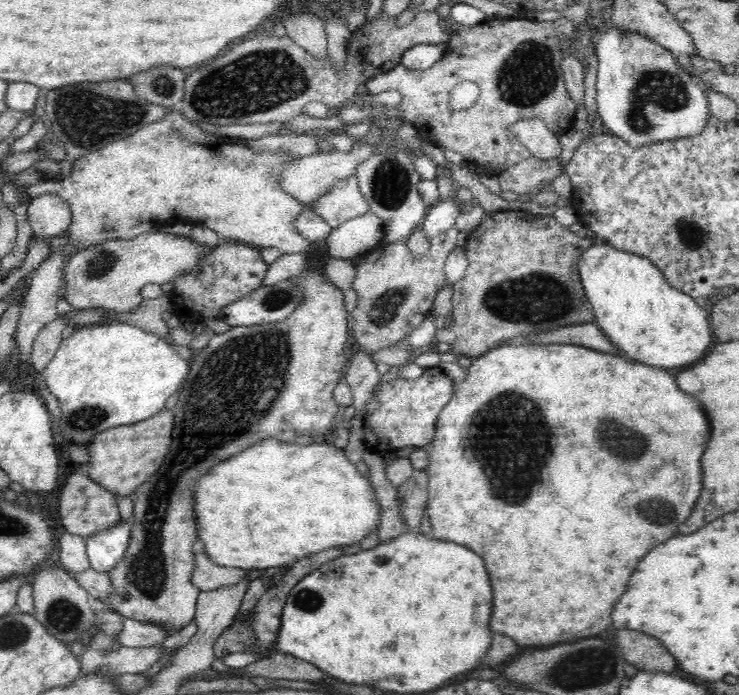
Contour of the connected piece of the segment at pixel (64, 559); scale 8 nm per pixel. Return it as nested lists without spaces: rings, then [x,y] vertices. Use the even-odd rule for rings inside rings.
[[[64,531],[59,538],[55,560],[66,572],[75,577],[91,567],[86,550],[86,539]]]

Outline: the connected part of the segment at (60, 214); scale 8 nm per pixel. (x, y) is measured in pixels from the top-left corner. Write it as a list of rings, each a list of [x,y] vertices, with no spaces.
[[[43,194],[31,199],[27,220],[37,239],[58,243],[64,240],[64,234],[69,230],[72,213],[61,196]]]

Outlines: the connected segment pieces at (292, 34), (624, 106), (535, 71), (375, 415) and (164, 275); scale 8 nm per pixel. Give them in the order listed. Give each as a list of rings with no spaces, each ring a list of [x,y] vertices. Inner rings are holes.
[[[298,12],[296,16],[286,18],[284,24],[286,24],[287,36],[309,52],[312,57],[321,60],[327,56],[324,19],[310,12]]]
[[[611,17],[600,20],[592,30],[592,44],[598,59],[596,102],[597,114],[604,126],[613,135],[624,139],[632,147],[643,147],[650,143],[664,143],[672,139],[699,135],[711,114],[707,91],[702,91],[686,69],[677,63],[673,52],[664,46],[634,31],[620,31]]]
[[[560,17],[556,21],[536,21],[524,18],[487,19],[482,22],[482,24],[478,24],[478,26],[465,27],[462,31],[452,32],[452,34],[450,34],[450,40],[447,42],[447,49],[444,57],[442,57],[440,61],[437,61],[436,64],[432,65],[432,68],[418,71],[410,70],[402,65],[396,65],[388,72],[380,73],[379,75],[368,79],[365,85],[367,86],[367,90],[371,96],[376,96],[376,94],[386,92],[386,90],[397,90],[402,95],[402,102],[394,108],[382,107],[382,105],[374,104],[367,106],[372,110],[374,120],[389,117],[401,118],[406,122],[411,122],[415,126],[417,134],[422,139],[430,141],[432,144],[442,148],[443,150],[453,150],[454,152],[458,152],[458,154],[462,154],[462,156],[470,162],[471,168],[473,168],[479,175],[498,175],[509,166],[518,164],[525,158],[531,156],[530,151],[516,138],[516,135],[511,132],[511,124],[517,123],[519,120],[542,119],[542,121],[548,125],[548,129],[556,132],[557,134],[561,134],[572,127],[574,116],[576,114],[576,104],[571,99],[571,96],[568,94],[567,88],[565,87],[565,74],[562,68],[564,52],[560,49],[560,40],[569,37],[570,41],[573,41],[574,35],[574,23]],[[464,81],[475,82],[478,84],[479,97],[478,100],[470,106],[470,108],[454,111],[450,109],[450,92],[452,92],[452,88],[456,88],[456,84],[460,84],[460,82]]]
[[[436,365],[426,368],[422,376],[414,380],[396,377],[379,385],[374,390],[378,393],[379,407],[363,420],[367,450],[386,457],[404,446],[429,447],[439,413],[455,394],[452,379]]]
[[[159,230],[144,232],[130,240],[116,239],[100,242],[90,246],[76,254],[69,260],[67,274],[67,292],[65,300],[75,309],[83,308],[106,308],[114,310],[116,313],[128,313],[136,310],[143,302],[140,297],[142,287],[148,284],[159,285],[174,283],[180,276],[198,275],[201,272],[202,262],[206,259],[212,247],[192,241],[190,237],[171,234]]]

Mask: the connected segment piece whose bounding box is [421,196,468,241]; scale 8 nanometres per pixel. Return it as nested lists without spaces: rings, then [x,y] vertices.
[[[450,196],[446,201],[439,201],[429,206],[423,223],[421,224],[423,233],[427,236],[427,239],[431,241],[432,238],[436,238],[438,234],[442,234],[442,232],[446,232],[446,230],[454,227],[456,218],[467,210],[468,208],[465,210],[461,209],[460,211],[456,196],[453,198]]]

